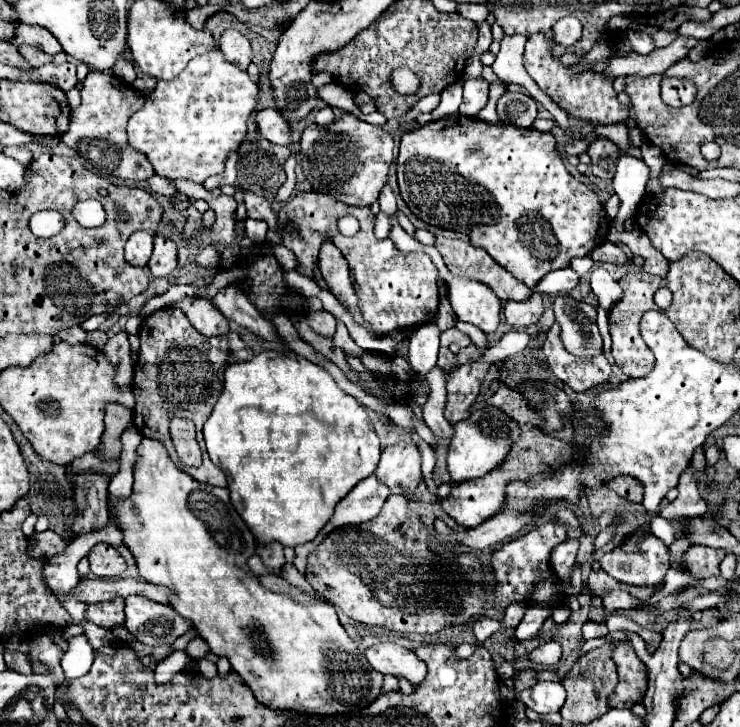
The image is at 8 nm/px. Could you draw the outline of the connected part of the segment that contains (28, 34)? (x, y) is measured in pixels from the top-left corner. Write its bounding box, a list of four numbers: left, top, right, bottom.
[12,23,62,55]

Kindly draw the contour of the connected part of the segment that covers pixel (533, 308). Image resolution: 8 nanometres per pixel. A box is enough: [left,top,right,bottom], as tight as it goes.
[504,293,542,329]

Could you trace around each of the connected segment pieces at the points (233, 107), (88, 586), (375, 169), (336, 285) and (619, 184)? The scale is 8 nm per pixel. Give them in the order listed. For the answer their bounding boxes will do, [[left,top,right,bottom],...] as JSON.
[[128,49,258,183],[72,579,168,605],[300,115,394,207],[318,241,358,311],[612,155,650,229]]

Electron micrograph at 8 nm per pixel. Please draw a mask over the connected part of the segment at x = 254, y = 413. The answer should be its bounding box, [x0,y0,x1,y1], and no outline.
[203,351,382,547]

